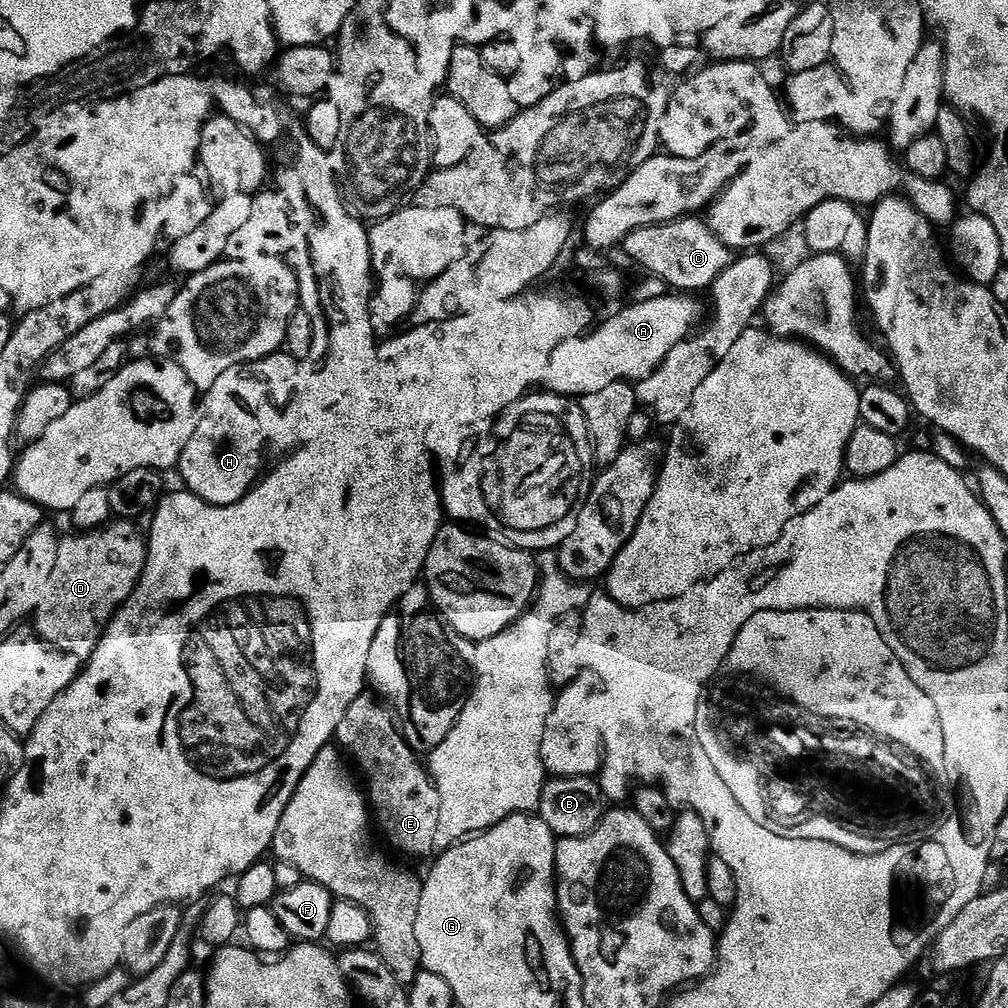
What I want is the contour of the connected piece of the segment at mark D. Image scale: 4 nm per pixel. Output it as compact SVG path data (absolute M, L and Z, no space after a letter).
M113 519L91 531L73 531L73 536L66 534L59 537L57 558L54 570L50 570L50 580L38 602L34 613L36 620L35 635L49 648L75 656L77 660L87 661L94 654L98 642L103 638L108 623L117 610L124 607L130 594L136 589L140 575L144 573L144 564L148 560L148 545L145 533L135 528L131 519Z

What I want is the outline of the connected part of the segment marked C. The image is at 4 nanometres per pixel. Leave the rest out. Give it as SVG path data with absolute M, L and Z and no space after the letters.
M694 217L677 224L652 224L632 231L622 242L623 253L655 279L661 280L676 292L696 294L698 290L711 289L714 281L729 268L734 259L729 248L701 217Z

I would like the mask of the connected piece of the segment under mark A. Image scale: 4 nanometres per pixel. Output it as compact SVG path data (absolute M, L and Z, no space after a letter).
M667 294L662 298L632 302L629 308L614 313L605 324L597 323L587 334L563 340L552 351L544 368L543 387L565 398L583 398L619 380L646 379L670 350L691 337L701 323L700 308L692 300L695 299L688 294Z

